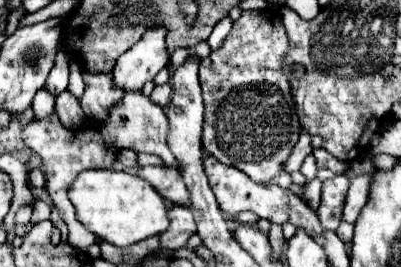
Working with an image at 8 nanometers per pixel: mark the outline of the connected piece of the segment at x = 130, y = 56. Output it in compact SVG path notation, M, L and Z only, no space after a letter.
M164 28L146 30L144 38L118 58L112 70L112 84L116 88L124 92L140 92L146 82L154 80L170 60L164 46L164 34Z

